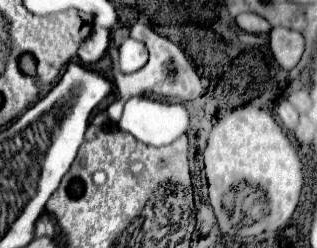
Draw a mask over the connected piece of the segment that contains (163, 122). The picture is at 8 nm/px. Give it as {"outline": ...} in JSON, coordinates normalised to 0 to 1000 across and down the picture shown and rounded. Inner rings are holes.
{"outline":[[[423,387],[394,415],[369,512],[470,589],[527,589],[590,532],[596,452],[577,419]]]}

